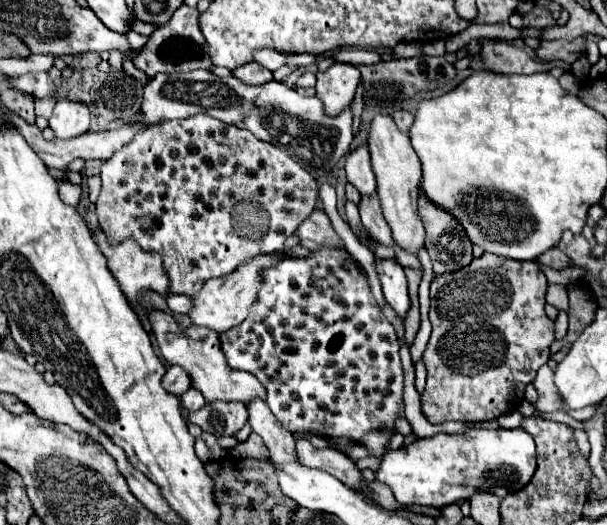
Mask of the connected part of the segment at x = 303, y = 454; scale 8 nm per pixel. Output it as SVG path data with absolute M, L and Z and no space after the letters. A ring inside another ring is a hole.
M301 438L297 440L297 454L301 464L305 464L307 468L317 468L317 470L325 470L331 476L335 476L337 480L341 480L343 484L347 484L349 488L355 490L363 490L363 476L361 470L357 468L355 460L351 460L347 454L339 452L337 448L315 448L309 440Z

